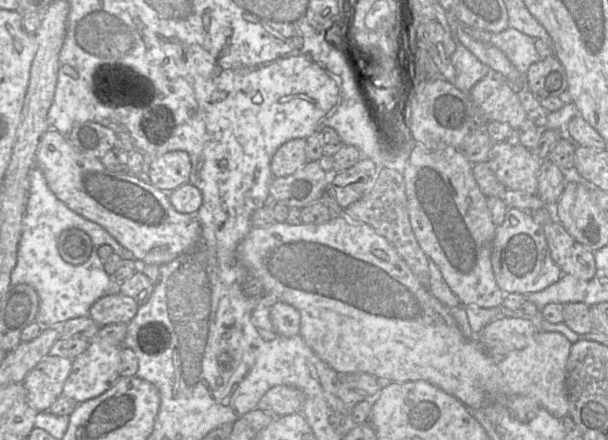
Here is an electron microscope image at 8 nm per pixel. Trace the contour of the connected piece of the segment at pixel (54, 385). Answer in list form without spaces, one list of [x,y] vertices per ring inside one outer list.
[[[53,352],[44,357],[24,378],[29,401],[39,412],[48,411],[62,395],[66,379],[72,368],[72,360]]]

